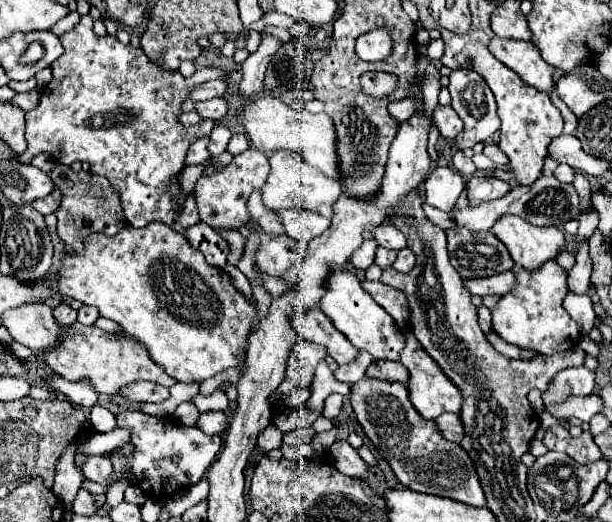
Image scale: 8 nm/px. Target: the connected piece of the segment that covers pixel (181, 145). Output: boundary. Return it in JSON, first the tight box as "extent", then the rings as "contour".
{"extent":[18,16,224,228],"contour":[[[82,16],[76,28],[64,32],[58,38],[64,46],[64,54],[52,64],[54,78],[42,90],[38,106],[26,112],[28,152],[24,152],[18,160],[22,164],[30,164],[38,154],[50,154],[54,156],[54,162],[68,166],[76,160],[92,162],[92,172],[106,176],[120,192],[124,214],[132,226],[142,228],[150,222],[170,222],[174,218],[172,196],[180,192],[178,174],[184,166],[186,152],[192,142],[208,136],[214,126],[210,120],[198,122],[194,126],[178,124],[180,104],[188,98],[190,88],[212,78],[222,78],[224,72],[218,68],[204,68],[194,72],[190,78],[184,78],[176,70],[164,70],[160,64],[152,62],[142,48],[120,44],[116,36],[110,34],[96,36],[90,16]]]}

